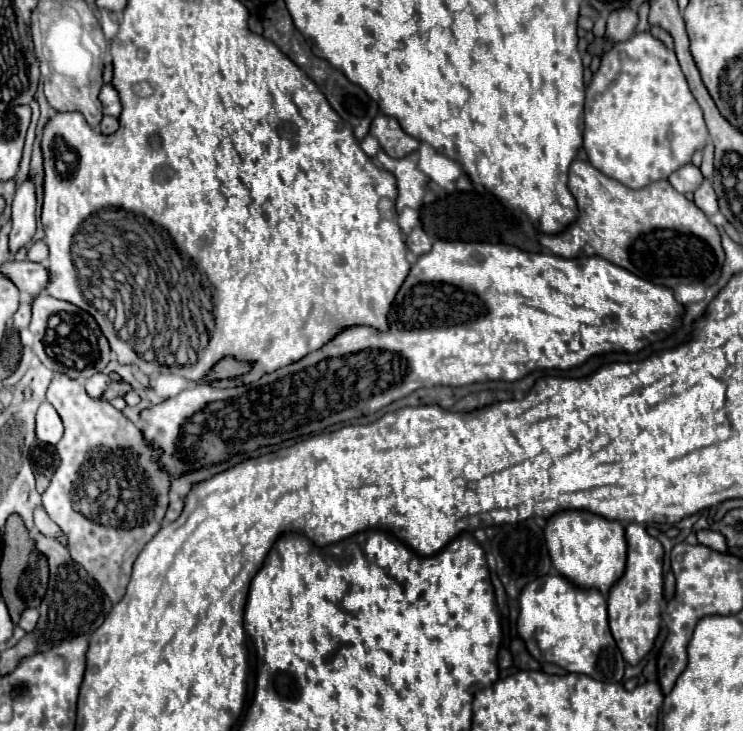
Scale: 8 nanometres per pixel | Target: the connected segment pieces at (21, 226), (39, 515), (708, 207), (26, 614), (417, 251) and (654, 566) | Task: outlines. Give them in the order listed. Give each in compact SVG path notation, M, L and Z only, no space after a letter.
M26 181L18 187L12 201L12 231L8 239L8 251L12 257L22 249L22 245L30 243L32 235L36 233L34 209L36 209L34 185Z
M38 507L38 511L34 513L34 523L36 523L36 529L44 535L44 537L52 537L56 539L58 543L62 543L66 547L66 535L62 533L62 529L48 517L48 513L44 509Z
M704 181L696 193L694 193L694 203L710 217L714 213L718 213L718 199L714 195L714 189L712 189L712 183L710 181Z
M24 609L22 615L20 615L18 625L20 625L24 631L32 631L32 629L36 627L36 621L38 621L38 611L36 611L36 609Z
M416 225L412 231L410 231L410 235L406 235L406 247L408 247L408 251L410 253L414 253L416 257L418 255L424 255L424 253L428 253L430 251L430 247L432 247L432 241L428 239L428 235L424 233L424 229L420 227L420 225Z
M638 523L626 527L628 539L628 563L624 575L612 585L608 593L608 623L612 637L626 663L636 665L654 645L660 631L660 599L664 599L660 585L662 579L662 555L664 549L658 539L650 537Z

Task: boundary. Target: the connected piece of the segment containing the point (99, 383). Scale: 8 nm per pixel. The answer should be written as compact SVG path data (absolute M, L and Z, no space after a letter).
M96 373L96 375L92 375L92 377L86 381L86 391L88 391L90 397L100 399L100 397L104 395L108 383L110 383L110 377L108 377L108 375L104 375L104 373Z

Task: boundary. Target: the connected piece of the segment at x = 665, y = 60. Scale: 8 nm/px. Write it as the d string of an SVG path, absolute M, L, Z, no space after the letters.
M634 33L626 43L616 43L602 57L600 69L586 89L584 107L584 149L596 169L626 187L640 189L654 181L668 179L668 175L678 167L690 163L692 153L704 147L706 135L708 131L702 109L690 93L674 51L668 51L664 43L654 39L650 33Z

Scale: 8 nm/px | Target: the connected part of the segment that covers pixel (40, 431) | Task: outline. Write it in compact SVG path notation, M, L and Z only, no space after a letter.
M44 401L36 415L36 437L42 443L56 445L62 439L62 433L64 433L64 427L62 427L60 415L48 401Z

